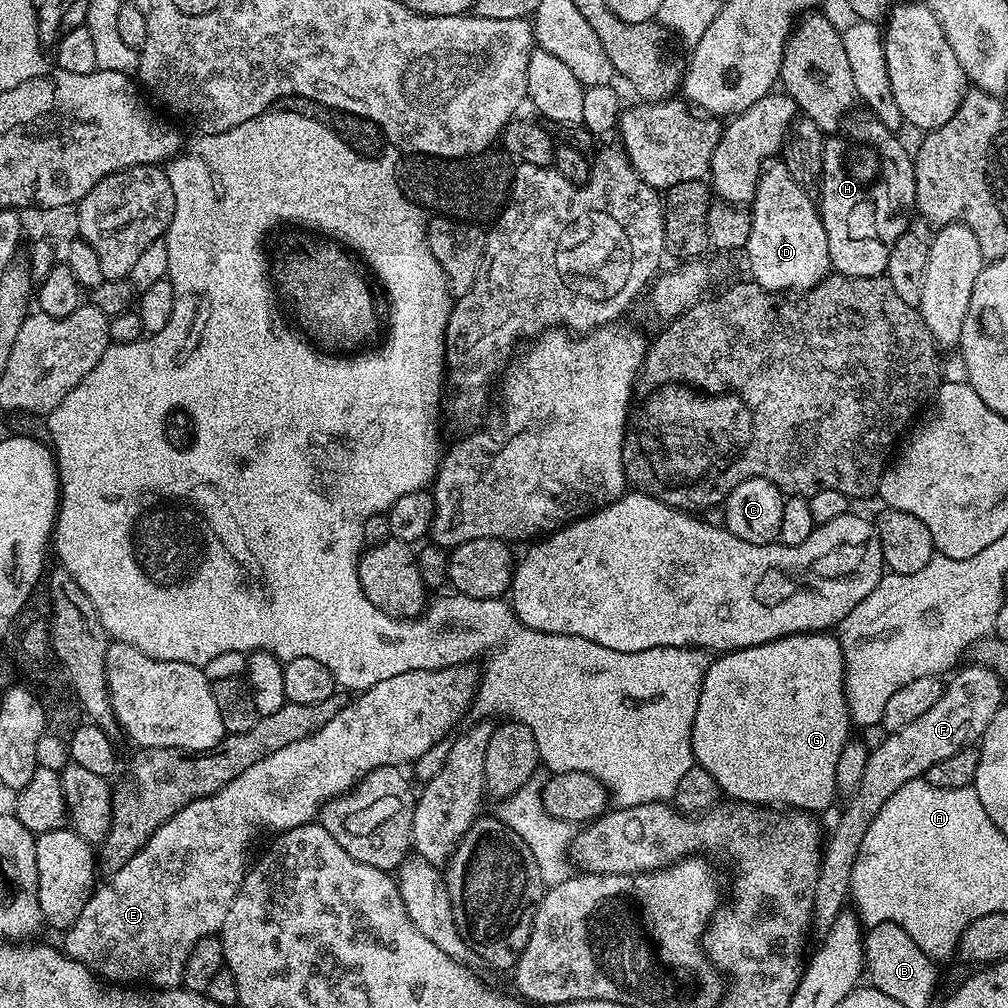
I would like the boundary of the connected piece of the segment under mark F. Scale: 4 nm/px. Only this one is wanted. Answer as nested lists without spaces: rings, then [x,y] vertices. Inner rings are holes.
[[[969,663],[967,667],[961,667],[951,677],[953,680],[949,679],[945,683],[942,698],[938,698],[938,702],[926,710],[926,714],[914,718],[910,726],[902,726],[902,730],[887,733],[879,741],[881,744],[869,751],[862,782],[858,782],[856,793],[847,797],[845,804],[848,805],[832,837],[829,840],[827,837],[822,848],[812,911],[812,928],[818,930],[817,933],[828,932],[830,926],[834,926],[834,918],[838,918],[840,911],[849,903],[858,846],[862,846],[862,838],[866,838],[866,830],[870,830],[870,822],[874,822],[878,810],[882,810],[886,798],[902,790],[906,782],[921,779],[930,766],[934,766],[934,762],[942,762],[942,758],[950,758],[950,754],[958,754],[958,750],[973,747],[983,737],[986,726],[990,726],[990,718],[994,718],[994,714],[998,714],[1005,703],[1004,688],[1000,685],[1001,677],[997,673],[980,664]]]

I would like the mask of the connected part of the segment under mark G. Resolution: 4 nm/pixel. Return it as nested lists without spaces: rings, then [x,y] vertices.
[[[827,631],[796,632],[793,636],[783,636],[777,640],[766,642],[762,646],[739,648],[736,652],[717,655],[709,663],[700,697],[696,703],[696,713],[692,723],[692,758],[693,761],[720,787],[721,793],[729,801],[741,804],[759,804],[761,806],[783,806],[784,808],[800,808],[803,812],[821,814],[838,800],[834,769],[838,767],[838,758],[842,754],[842,746],[850,743],[848,731],[853,731],[852,714],[848,710],[848,695],[844,693],[846,665],[840,649],[840,641]]]

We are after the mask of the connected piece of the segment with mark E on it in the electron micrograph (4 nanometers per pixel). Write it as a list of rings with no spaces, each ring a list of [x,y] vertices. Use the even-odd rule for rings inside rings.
[[[472,662],[455,664],[449,668],[439,668],[438,670],[406,670],[406,674],[398,674],[394,678],[386,678],[386,682],[378,682],[374,686],[370,686],[365,692],[359,693],[353,699],[356,700],[353,704],[345,703],[341,706],[338,714],[334,714],[334,718],[330,718],[330,722],[326,722],[314,734],[310,734],[306,738],[298,738],[298,742],[290,742],[290,746],[282,746],[282,750],[274,750],[274,754],[254,762],[254,766],[250,766],[250,770],[242,770],[242,774],[238,774],[238,778],[234,778],[234,782],[222,786],[222,790],[190,802],[187,806],[175,812],[163,826],[157,828],[156,833],[136,851],[134,858],[130,858],[130,862],[126,862],[126,866],[122,866],[122,870],[118,870],[118,874],[107,877],[93,891],[92,896],[82,910],[82,914],[78,914],[78,918],[63,933],[64,944],[62,943],[62,951],[64,955],[69,956],[71,960],[86,964],[91,972],[96,973],[97,976],[108,982],[140,982],[136,980],[149,980],[152,983],[149,985],[156,990],[181,987],[186,958],[190,954],[190,950],[194,950],[194,946],[202,938],[215,936],[219,933],[220,927],[224,924],[224,915],[230,910],[238,890],[244,884],[244,873],[250,867],[248,839],[251,838],[252,831],[255,828],[273,828],[273,833],[279,834],[281,832],[289,832],[292,828],[297,828],[303,824],[313,823],[319,817],[321,804],[326,803],[327,800],[333,800],[335,796],[341,796],[349,788],[355,788],[356,781],[360,779],[363,773],[370,770],[378,770],[378,766],[400,768],[405,766],[404,764],[410,763],[411,760],[422,759],[463,718],[464,712],[466,716],[466,713],[472,707],[472,701],[476,699],[477,683],[478,668]]]

